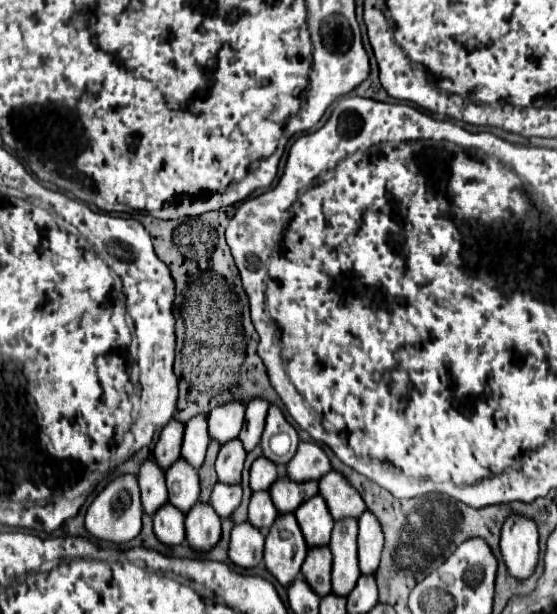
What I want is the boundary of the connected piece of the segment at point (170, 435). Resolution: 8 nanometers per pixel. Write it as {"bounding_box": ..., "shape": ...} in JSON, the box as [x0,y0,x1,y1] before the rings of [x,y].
{"bounding_box":[153,420,185,470],"shape":[[[171,420],[163,428],[163,432],[159,436],[159,442],[157,442],[155,450],[153,450],[155,462],[157,462],[157,466],[161,470],[167,470],[179,458],[179,444],[183,440],[183,430],[185,430],[185,426],[181,422],[177,422],[177,420]]]}

